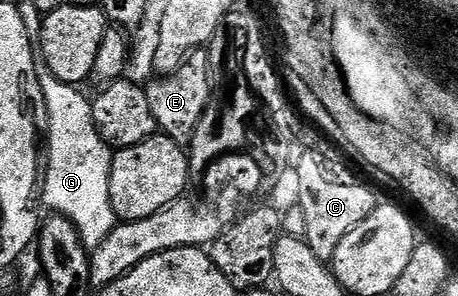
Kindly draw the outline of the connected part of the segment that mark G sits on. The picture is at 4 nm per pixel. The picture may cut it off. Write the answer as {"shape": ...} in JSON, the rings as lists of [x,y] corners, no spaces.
{"shape":[[[44,60],[38,61],[37,72],[41,79],[41,91],[47,108],[47,165],[43,170],[43,202],[50,206],[53,214],[61,214],[79,232],[81,242],[86,248],[97,246],[111,234],[119,224],[115,211],[111,208],[111,192],[109,191],[109,177],[114,151],[101,139],[101,134],[95,128],[93,119],[93,103],[90,95],[81,91],[80,85],[71,82],[60,82],[49,71]]]}

